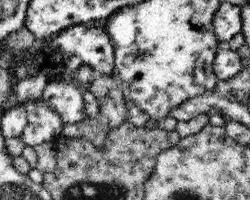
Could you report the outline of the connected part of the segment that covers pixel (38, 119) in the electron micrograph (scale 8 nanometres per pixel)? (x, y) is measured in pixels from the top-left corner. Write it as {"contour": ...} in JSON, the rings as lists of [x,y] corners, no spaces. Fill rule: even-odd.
{"contour":[[[30,98],[21,103],[27,115],[27,125],[21,133],[26,145],[35,147],[40,143],[53,141],[61,135],[63,118],[49,107],[42,98]]]}

